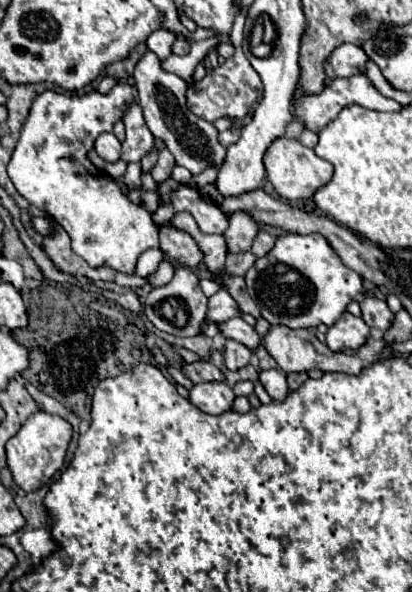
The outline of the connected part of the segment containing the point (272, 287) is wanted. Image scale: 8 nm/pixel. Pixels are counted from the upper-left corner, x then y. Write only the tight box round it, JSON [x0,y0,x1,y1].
[245,233,361,329]

